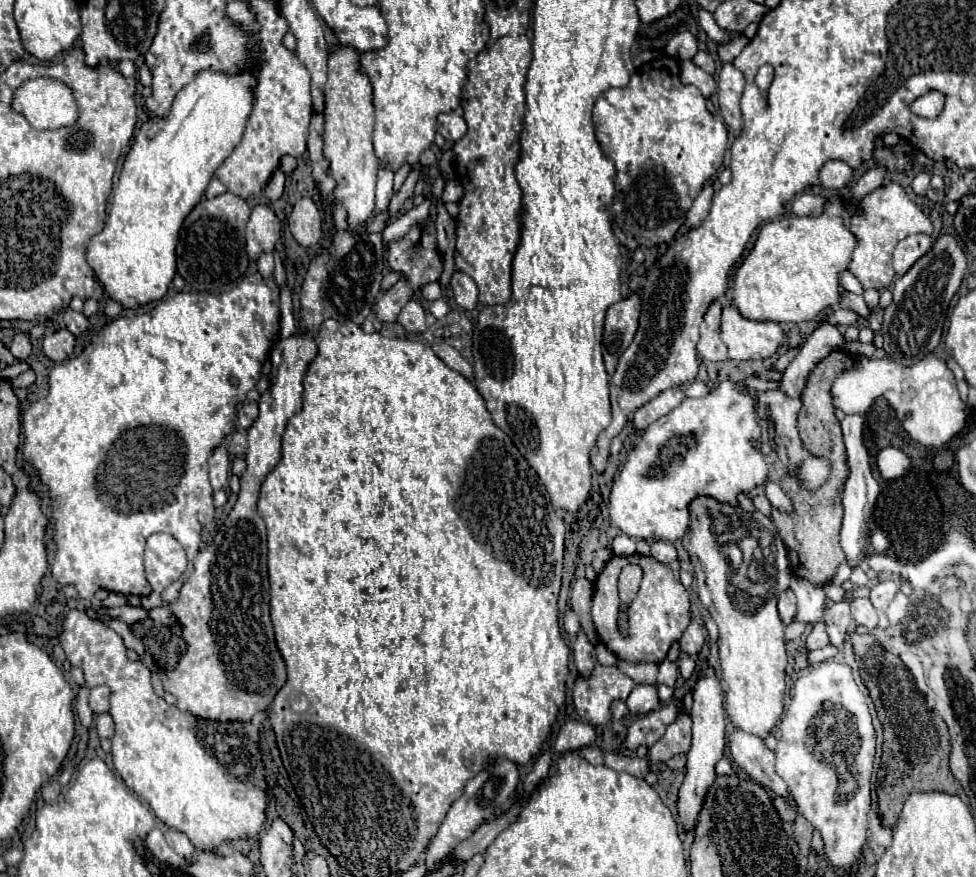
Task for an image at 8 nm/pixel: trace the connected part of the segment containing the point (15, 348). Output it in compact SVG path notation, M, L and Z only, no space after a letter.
M17 334L13 338L13 344L11 344L11 352L17 360L25 360L29 354L31 354L31 344L29 344L29 336L27 334Z

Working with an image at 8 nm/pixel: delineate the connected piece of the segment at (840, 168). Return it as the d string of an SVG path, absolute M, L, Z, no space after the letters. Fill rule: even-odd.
M841 160L827 162L819 174L821 186L831 188L831 190L839 190L839 188L847 186L851 182L851 178L853 178L853 168Z

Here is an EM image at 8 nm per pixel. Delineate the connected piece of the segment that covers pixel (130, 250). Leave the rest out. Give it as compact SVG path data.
M251 64L249 68L235 74L201 70L193 82L177 92L169 116L151 118L139 128L139 134L135 136L135 142L119 174L119 184L113 192L113 204L105 228L95 234L87 246L89 266L95 270L105 292L125 308L137 308L167 294L167 288L175 276L175 246L179 228L185 216L199 204L215 170L241 142L255 102L257 70L259 64Z

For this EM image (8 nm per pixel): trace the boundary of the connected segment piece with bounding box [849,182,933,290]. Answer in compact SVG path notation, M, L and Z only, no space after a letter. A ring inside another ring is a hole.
M891 182L891 184L879 186L875 192L867 194L859 202L857 210L851 216L849 230L857 238L857 246L853 250L853 260L849 264L849 272L853 272L859 278L859 282L863 284L865 290L869 290L869 288L883 290L895 280L891 256L893 256L893 248L897 246L897 242L915 232L931 234L933 226L931 226L931 220L907 196L907 192L897 182Z

